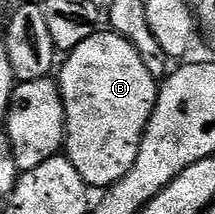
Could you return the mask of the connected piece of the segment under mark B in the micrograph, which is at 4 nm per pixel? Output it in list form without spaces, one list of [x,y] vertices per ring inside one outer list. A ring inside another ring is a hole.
[[[96,31],[80,47],[69,50],[66,62],[61,62],[56,73],[66,112],[65,156],[80,171],[87,186],[98,191],[115,185],[136,163],[160,88],[159,78],[144,67],[140,51],[118,33],[105,32]]]

